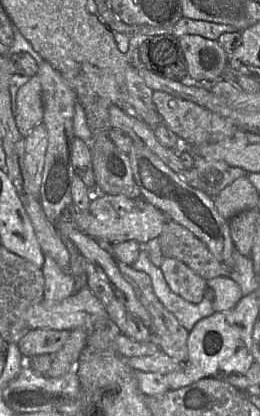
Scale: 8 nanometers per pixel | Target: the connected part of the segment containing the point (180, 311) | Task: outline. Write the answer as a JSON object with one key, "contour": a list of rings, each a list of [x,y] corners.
{"contour":[[[143,247],[137,261],[131,266],[135,270],[149,275],[154,292],[160,302],[188,332],[198,321],[215,313],[212,302],[207,298],[203,298],[198,304],[192,304],[175,294],[166,283],[161,268],[151,262]]]}

